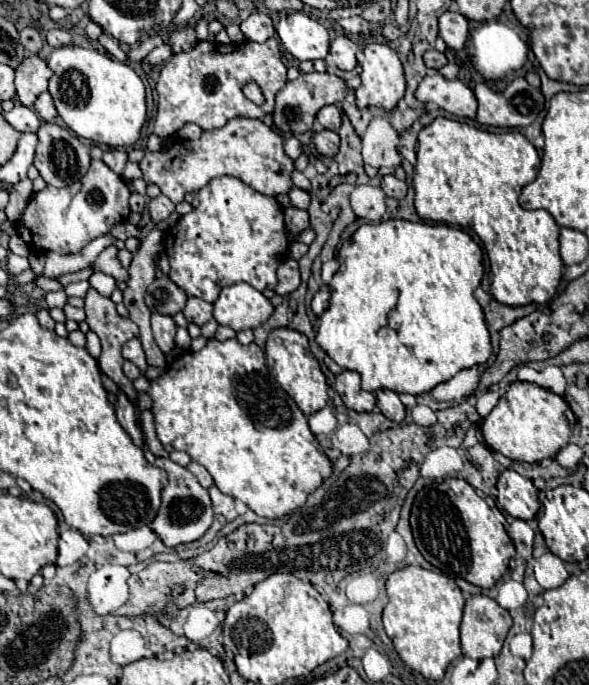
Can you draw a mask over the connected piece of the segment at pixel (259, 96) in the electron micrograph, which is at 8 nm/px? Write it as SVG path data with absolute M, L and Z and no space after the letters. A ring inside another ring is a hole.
M250 81L250 83L246 83L243 87L244 95L251 100L252 102L261 105L265 101L263 94L260 91L260 88L254 81Z

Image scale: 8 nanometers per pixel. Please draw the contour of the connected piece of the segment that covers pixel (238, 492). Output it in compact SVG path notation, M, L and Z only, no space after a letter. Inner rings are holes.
M210 339L200 351L184 351L170 363L164 375L152 381L148 395L154 401L152 413L158 439L164 445L186 451L192 461L208 469L214 485L224 495L244 501L260 517L280 519L296 507L302 507L306 497L332 475L332 463L312 435L304 413L276 379L270 377L264 351L256 343L240 345L236 339Z

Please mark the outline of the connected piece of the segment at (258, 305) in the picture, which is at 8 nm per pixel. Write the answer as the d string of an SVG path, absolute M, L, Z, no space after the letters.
M234 283L220 291L214 301L214 319L234 331L254 329L272 313L272 303L248 283Z

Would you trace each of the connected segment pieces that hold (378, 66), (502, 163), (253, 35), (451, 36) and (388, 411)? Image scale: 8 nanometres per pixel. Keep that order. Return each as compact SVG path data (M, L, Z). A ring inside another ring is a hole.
M384 43L366 45L360 79L362 85L356 89L356 105L360 109L380 107L392 111L404 97L406 81L402 81L398 53Z
M436 117L424 127L418 141L420 147L413 174L414 205L418 215L426 221L470 227L482 239L492 273L490 293L496 301L502 301L504 305L548 303L554 297L564 271L558 251L560 227L548 211L526 211L518 205L518 193L524 185L534 181L540 171L540 155L536 147L520 131L490 133L446 117Z
M260 11L248 15L240 23L240 29L242 29L242 33L248 41L256 41L256 43L264 43L270 37L274 37L274 33L276 33L274 25L272 25L272 19L266 13L260 13Z
M446 11L440 15L440 37L450 49L462 49L468 39L468 19L462 13Z
M378 389L376 391L376 405L388 419L392 419L396 423L402 423L406 417L406 409L404 409L398 393L394 393L390 389Z

